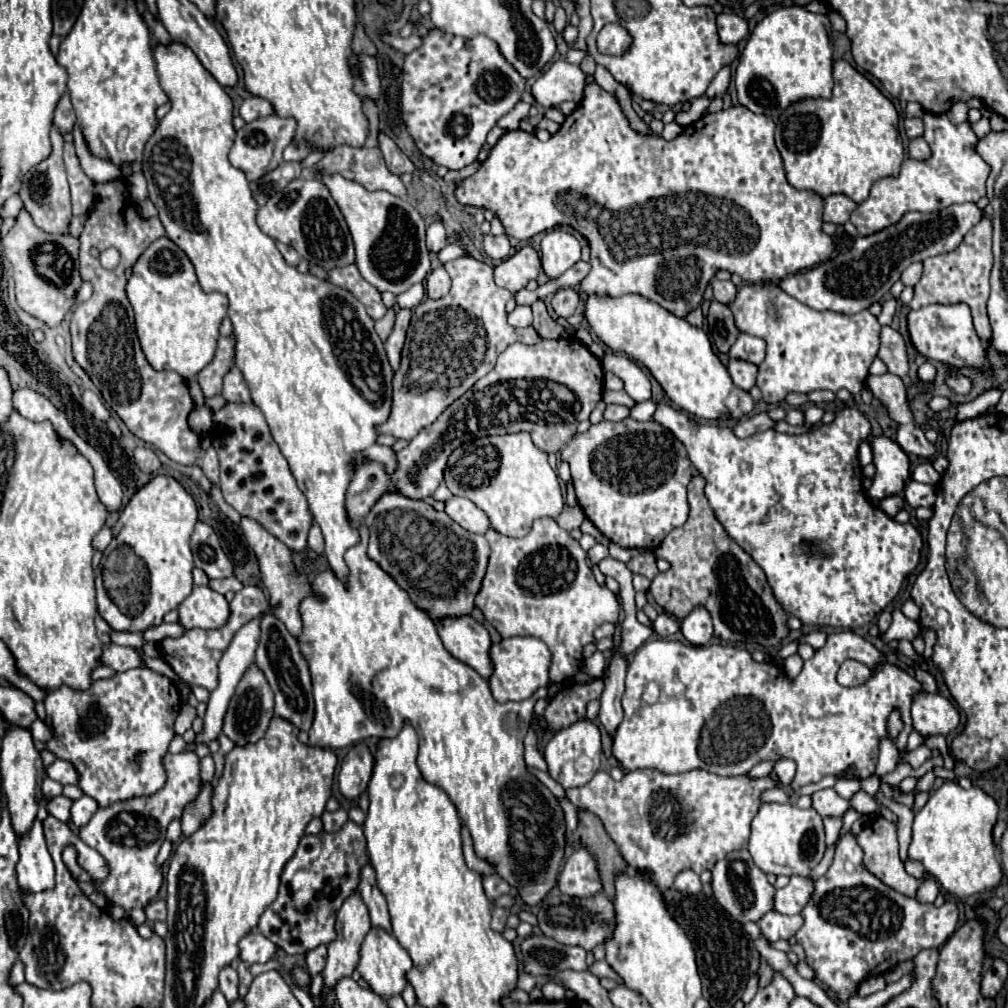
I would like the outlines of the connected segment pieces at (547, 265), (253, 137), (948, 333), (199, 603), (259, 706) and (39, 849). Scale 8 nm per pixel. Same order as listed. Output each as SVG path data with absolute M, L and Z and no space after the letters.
M549 231L541 241L541 265L549 279L557 279L581 257L579 241L565 231Z
M271 115L265 119L251 121L243 129L237 131L237 139L229 151L229 161L233 167L241 169L249 181L255 181L261 175L273 171L273 167L277 167L281 163L283 149L295 139L295 133L297 133L297 121L293 117Z
M963 303L959 305L925 305L917 311L909 311L907 315L907 329L913 347L925 359L943 361L953 367L969 367L977 369L983 377L993 377L991 359L987 349L981 345L975 329L969 307Z
M195 585L191 595L179 605L179 623L185 629L221 627L229 617L229 603L207 585Z
M253 663L253 665L249 665L249 669L245 671L245 675L241 677L241 681L235 689L235 695L233 695L233 699L229 703L229 709L227 709L227 715L225 715L223 733L235 745L255 743L265 735L271 717L273 717L273 691L271 691L263 671Z
M35 819L31 829L19 837L19 855L17 877L21 889L37 893L55 885L55 867L47 851L39 819Z

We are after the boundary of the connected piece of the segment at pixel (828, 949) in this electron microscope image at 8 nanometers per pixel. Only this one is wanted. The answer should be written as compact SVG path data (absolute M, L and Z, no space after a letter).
M849 831L839 837L835 845L833 863L823 877L815 881L815 891L811 901L801 911L803 927L795 933L797 943L807 953L807 963L815 971L817 981L823 983L827 989L835 991L839 999L847 1001L851 995L857 993L859 981L869 975L883 975L885 971L893 969L903 961L911 961L919 951L941 947L955 931L959 923L959 907L953 901L935 907L933 903L921 903L915 897L905 897L885 883L881 883L875 875L871 875L863 865L863 851L857 845L855 835Z

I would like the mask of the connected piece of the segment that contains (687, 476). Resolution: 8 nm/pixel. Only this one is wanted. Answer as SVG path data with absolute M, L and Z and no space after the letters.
M601 421L585 433L575 433L563 447L561 459L571 465L577 501L587 519L613 543L621 547L655 549L669 531L681 527L689 517L687 485L691 481L691 461L683 443L657 421Z

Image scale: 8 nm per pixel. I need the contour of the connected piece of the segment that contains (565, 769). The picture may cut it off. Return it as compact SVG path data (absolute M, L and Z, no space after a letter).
M581 719L573 725L569 725L569 727L561 729L547 743L543 757L549 765L549 775L557 783L561 783L565 789L585 785L599 769L599 759L601 759L601 733L599 733L599 727L589 719Z

